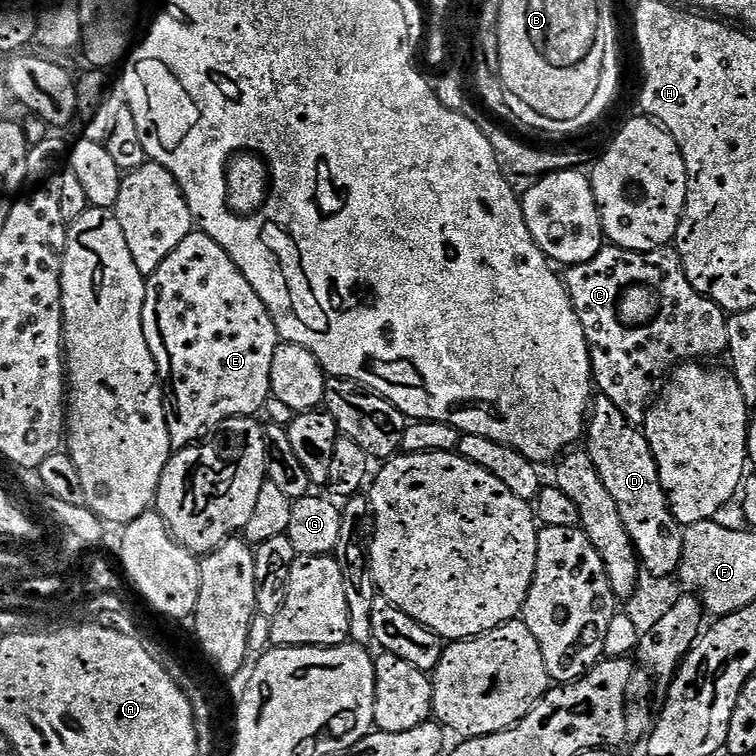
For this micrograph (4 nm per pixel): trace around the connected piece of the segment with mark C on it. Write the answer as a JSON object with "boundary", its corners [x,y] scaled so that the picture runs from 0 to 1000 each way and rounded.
{"boundary":[[[800,325],[780,347],[755,351],[743,369],[778,448],[787,512],[792,522],[807,526],[823,542],[835,561],[851,562],[852,549],[890,489],[911,479],[935,478],[935,471],[956,472],[962,467],[963,418],[938,392],[923,389],[913,378],[893,327],[840,333]]]}

